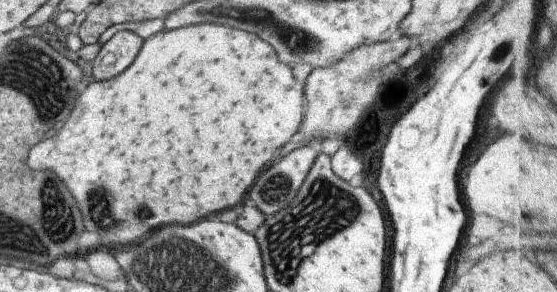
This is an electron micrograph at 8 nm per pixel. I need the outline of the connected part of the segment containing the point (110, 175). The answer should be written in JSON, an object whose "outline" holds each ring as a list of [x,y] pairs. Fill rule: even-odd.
{"outline":[[[204,23],[153,34],[144,39],[141,51],[129,69],[125,69],[117,77],[105,81],[95,80],[87,85],[89,87],[84,87],[85,91],[79,95],[77,105],[65,125],[55,131],[55,135],[43,139],[29,151],[29,165],[33,169],[53,169],[55,173],[59,173],[59,177],[63,177],[63,183],[67,183],[83,211],[87,231],[99,231],[99,243],[105,243],[105,247],[127,245],[139,235],[147,233],[147,227],[159,227],[169,223],[193,223],[201,217],[233,207],[235,203],[239,203],[239,199],[249,189],[257,173],[265,167],[265,163],[299,132],[303,121],[304,85],[293,77],[293,68],[281,63],[277,51],[261,37],[226,25]],[[139,205],[141,217],[135,215],[135,209]]]}

